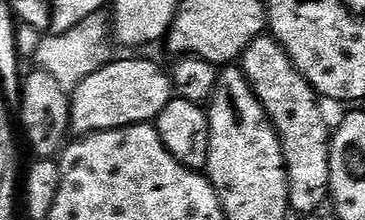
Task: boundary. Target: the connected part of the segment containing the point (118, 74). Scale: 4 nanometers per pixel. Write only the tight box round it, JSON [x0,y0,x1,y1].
[71,60,173,135]

